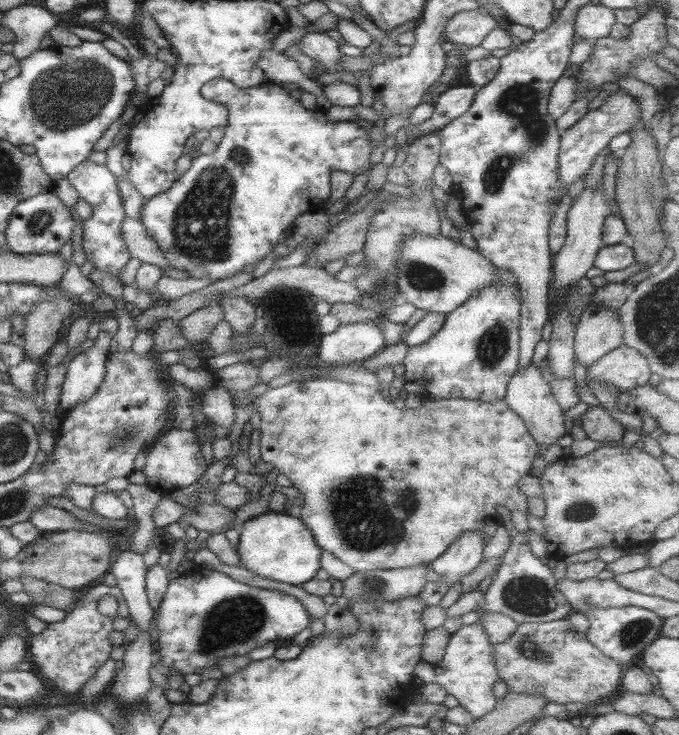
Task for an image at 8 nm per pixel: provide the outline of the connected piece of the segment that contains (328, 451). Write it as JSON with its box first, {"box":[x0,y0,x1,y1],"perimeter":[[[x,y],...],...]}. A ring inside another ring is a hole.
{"box":[232,379,539,572],"perimeter":[[[311,379],[302,382],[288,382],[278,388],[269,388],[259,398],[255,398],[250,391],[232,393],[236,406],[249,406],[252,412],[260,413],[260,453],[261,459],[268,465],[278,470],[280,474],[287,476],[298,492],[304,504],[300,511],[300,520],[312,531],[316,542],[323,551],[334,554],[342,562],[352,567],[353,572],[359,570],[392,570],[394,568],[412,568],[431,564],[440,558],[446,549],[456,542],[464,533],[471,530],[479,530],[483,534],[483,542],[486,543],[494,534],[495,529],[502,524],[502,518],[498,514],[498,508],[506,508],[512,512],[512,521],[518,532],[528,531],[528,497],[520,491],[518,480],[526,476],[532,468],[534,458],[539,454],[539,447],[528,433],[519,414],[514,413],[500,400],[500,402],[478,402],[476,400],[434,400],[423,397],[423,403],[419,408],[396,408],[393,402],[387,402],[381,392],[375,387],[366,385],[348,384],[340,380]]]}

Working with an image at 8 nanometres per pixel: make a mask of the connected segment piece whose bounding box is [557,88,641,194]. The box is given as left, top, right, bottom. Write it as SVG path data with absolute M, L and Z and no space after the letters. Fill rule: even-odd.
M621 88L606 98L606 101L603 104L594 109L588 111L574 126L568 127L568 130L565 130L561 133L561 139L559 144L559 153L558 153L558 179L561 182L561 186L566 188L566 194L570 186L576 182L576 180L580 179L588 173L588 170L592 168L592 163L596 158L598 158L598 154L604 150L609 144L610 141L618 136L619 134L628 133L637 125L640 125L641 122L641 110L637 100L626 91L623 91Z

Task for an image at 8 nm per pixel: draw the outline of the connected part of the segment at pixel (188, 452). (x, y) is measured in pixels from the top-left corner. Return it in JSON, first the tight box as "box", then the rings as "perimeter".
{"box":[141,428,209,491],"perimeter":[[[170,428],[146,452],[146,462],[141,470],[146,485],[155,491],[175,490],[194,484],[209,466],[202,456],[198,436],[193,431]]]}

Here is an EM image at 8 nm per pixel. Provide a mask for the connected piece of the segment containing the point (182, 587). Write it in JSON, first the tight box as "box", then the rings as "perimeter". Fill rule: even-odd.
{"box":[155,568,311,678],"perimeter":[[[200,568],[200,572],[180,576],[169,582],[160,606],[155,611],[158,630],[159,671],[170,678],[170,672],[179,674],[201,674],[206,668],[216,668],[217,660],[235,655],[248,655],[248,652],[266,645],[267,642],[281,640],[291,642],[291,638],[311,624],[310,615],[304,605],[293,596],[278,590],[257,589],[238,582],[227,574]]]}

